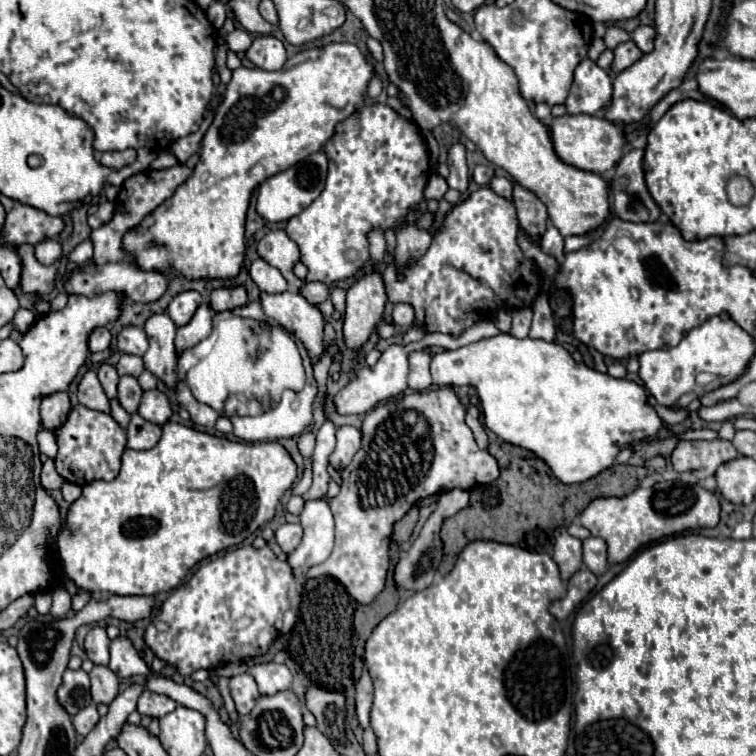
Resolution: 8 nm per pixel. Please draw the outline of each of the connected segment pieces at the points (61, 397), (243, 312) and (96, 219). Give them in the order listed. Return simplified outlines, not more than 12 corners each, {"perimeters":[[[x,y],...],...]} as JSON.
{"perimeters":[[[55,392],[41,402],[41,424],[53,432],[67,420],[67,392]],[[259,304],[235,308],[237,316],[257,321],[267,320]],[[103,202],[89,216],[89,226],[99,228],[113,218],[115,204]]]}

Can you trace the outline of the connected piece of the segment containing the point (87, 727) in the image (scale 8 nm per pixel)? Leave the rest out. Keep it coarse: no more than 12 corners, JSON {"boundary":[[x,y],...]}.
{"boundary":[[95,704],[73,716],[73,726],[81,736],[95,728],[99,716]]}

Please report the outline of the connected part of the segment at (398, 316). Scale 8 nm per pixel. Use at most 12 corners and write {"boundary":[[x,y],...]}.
{"boundary":[[411,304],[393,308],[393,324],[407,328],[413,324]]}

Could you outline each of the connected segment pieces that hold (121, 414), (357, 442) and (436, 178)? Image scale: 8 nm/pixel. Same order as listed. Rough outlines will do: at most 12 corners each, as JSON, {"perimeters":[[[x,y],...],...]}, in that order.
{"perimeters":[[[111,400],[111,416],[121,428],[131,420],[117,400]],[[353,426],[337,430],[331,454],[335,470],[345,468],[361,446],[361,432]],[[439,174],[429,178],[425,198],[441,200],[449,190]]]}

